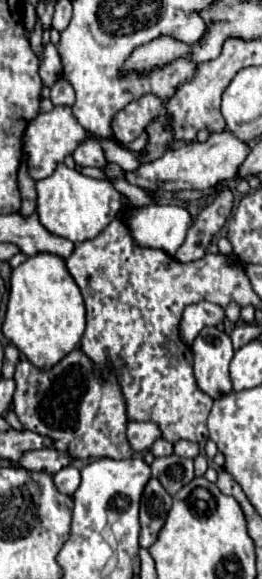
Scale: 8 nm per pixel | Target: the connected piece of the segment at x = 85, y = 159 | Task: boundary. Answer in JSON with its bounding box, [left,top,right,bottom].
[74,139,106,169]

